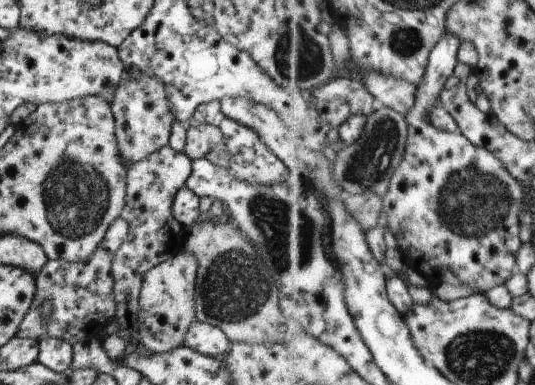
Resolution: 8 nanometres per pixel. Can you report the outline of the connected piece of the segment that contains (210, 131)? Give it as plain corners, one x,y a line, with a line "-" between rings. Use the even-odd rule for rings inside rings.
190,123
187,125
184,152
190,160
205,157
216,145
222,144
222,131
218,126
208,123

